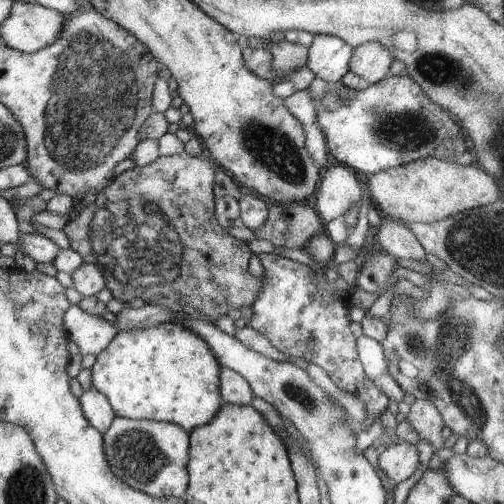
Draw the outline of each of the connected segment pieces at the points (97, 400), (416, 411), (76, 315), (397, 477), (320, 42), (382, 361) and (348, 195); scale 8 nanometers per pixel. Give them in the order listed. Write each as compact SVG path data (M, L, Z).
M92 387L88 391L83 391L82 396L79 396L78 400L86 420L98 432L106 432L115 416L114 409L106 396Z
M416 399L413 404L404 409L407 422L416 431L420 440L426 440L433 448L444 447L443 420L441 412L438 412L434 404Z
M71 304L70 308L66 310L66 314L63 318L66 338L70 342L73 342L78 346L80 354L84 357L88 354L98 356L110 342L116 334L118 334L118 328L114 326L110 321L104 320L87 312L84 312L78 304Z
M400 440L398 444L391 444L387 449L383 448L380 451L377 464L378 468L387 478L394 480L397 485L399 482L402 482L402 480L410 478L410 476L416 472L416 468L420 466L420 452L418 452L416 445Z
M316 34L308 50L306 66L316 79L334 84L350 70L348 64L354 47L338 36Z
M362 335L357 339L356 346L358 348L358 358L360 358L360 362L365 368L364 372L368 374L373 382L376 382L376 386L384 394L388 394L390 399L395 399L401 403L405 392L393 377L388 375L388 365L380 342Z
M332 161L323 170L311 203L323 220L342 220L351 207L360 208L363 194L364 185L358 181L358 174L351 168Z

